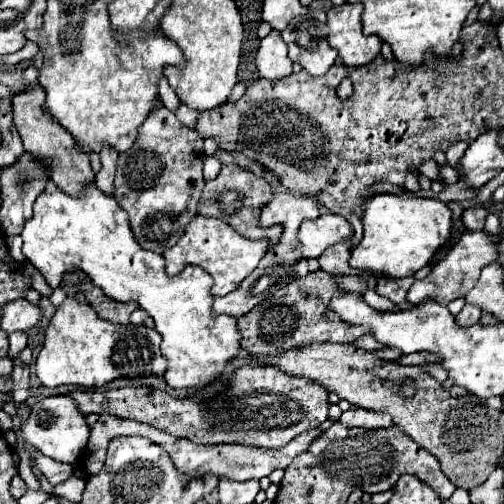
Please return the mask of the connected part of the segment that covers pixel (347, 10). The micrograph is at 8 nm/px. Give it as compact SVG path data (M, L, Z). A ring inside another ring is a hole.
M334 5L326 11L328 15L328 37L326 41L338 51L338 57L348 67L370 63L380 53L380 39L376 35L364 37L360 23L362 5Z

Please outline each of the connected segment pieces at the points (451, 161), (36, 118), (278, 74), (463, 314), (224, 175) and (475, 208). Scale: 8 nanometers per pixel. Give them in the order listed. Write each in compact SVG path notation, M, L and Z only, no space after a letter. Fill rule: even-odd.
M464 141L452 143L452 145L446 149L446 159L448 159L448 165L452 165L452 167L458 167L458 161L462 159L462 155L464 155L466 147L468 147L468 143L464 143Z
M40 85L28 87L20 93L16 93L12 97L12 107L14 107L14 123L18 127L18 133L22 137L24 143L24 151L30 155L36 155L36 159L42 161L42 165L46 167L46 173L50 175L50 179L68 195L78 195L82 191L82 187L90 181L94 181L94 171L90 169L88 157L84 151L78 151L74 137L60 125L56 123L46 107L46 93L42 91Z
M272 31L260 41L260 47L256 51L256 67L260 77L270 81L282 79L292 73L292 61L278 31Z
M466 303L464 309L456 315L458 323L462 323L462 325L472 325L472 323L476 323L480 317L482 317L482 307L470 305L470 303Z
M222 163L222 169L216 179L206 181L202 189L202 199L198 203L198 213L206 217L222 217L230 227L234 227L240 235L250 239L266 237L264 229L258 225L260 207L272 199L272 187L266 179L246 171L234 163Z
M472 205L464 211L462 215L462 221L466 225L466 229L476 229L476 231L482 231L484 229L484 219L486 219L488 211L480 205Z

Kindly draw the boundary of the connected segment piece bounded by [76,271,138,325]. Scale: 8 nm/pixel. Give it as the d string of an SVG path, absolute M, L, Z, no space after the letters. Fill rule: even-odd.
M76 271L76 287L84 293L86 301L94 307L100 319L106 319L110 323L130 323L130 313L138 309L136 303L118 303L114 299L108 299L100 287L96 287L82 271Z

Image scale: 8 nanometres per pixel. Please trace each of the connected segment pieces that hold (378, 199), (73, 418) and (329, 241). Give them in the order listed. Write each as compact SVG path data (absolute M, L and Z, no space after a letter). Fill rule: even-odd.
M376 193L364 201L364 237L350 253L350 267L372 271L386 279L412 277L422 269L438 247L446 243L452 227L452 213L446 203L426 197Z
M68 395L44 397L32 405L28 419L20 427L20 435L26 443L36 447L46 457L52 457L62 463L76 463L86 449L86 441L90 435L90 427L84 421L84 415L76 409L74 399Z
M324 213L318 219L306 219L298 229L302 257L320 257L328 247L352 235L350 223L336 213Z

